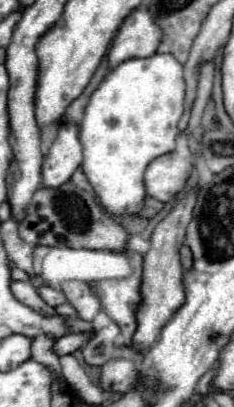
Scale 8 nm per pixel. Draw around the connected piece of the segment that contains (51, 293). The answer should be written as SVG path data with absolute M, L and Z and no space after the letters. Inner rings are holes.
M40 286L38 292L40 292L42 300L44 300L46 304L50 304L50 306L60 306L60 304L66 302L66 296L64 296L62 290L58 290L58 288L52 288L52 286Z

